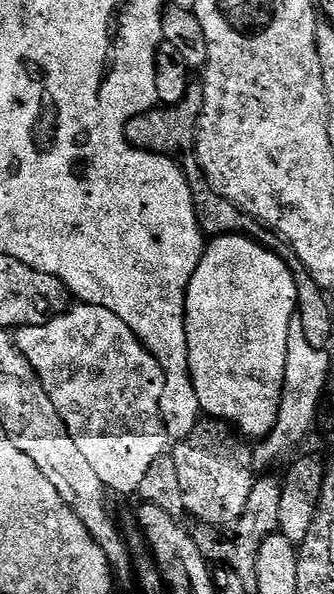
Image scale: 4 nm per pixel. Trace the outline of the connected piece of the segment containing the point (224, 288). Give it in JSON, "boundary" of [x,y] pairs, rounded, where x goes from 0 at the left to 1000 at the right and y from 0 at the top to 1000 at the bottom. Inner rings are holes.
{"boundary":[[[662,396],[617,411],[602,439],[560,481],[554,561],[566,588],[566,628],[590,655],[590,675],[611,700],[689,715],[751,742],[799,737],[829,715],[841,662],[853,648],[853,601],[865,547],[889,535],[895,495],[883,463],[808,416],[737,396]]]}

